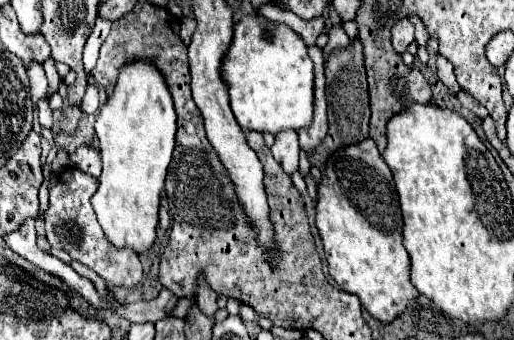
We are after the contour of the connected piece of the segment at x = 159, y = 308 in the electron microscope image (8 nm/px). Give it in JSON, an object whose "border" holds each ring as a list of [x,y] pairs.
{"border":[[[163,289],[155,299],[151,301],[143,301],[143,303],[131,303],[131,305],[121,305],[121,303],[115,303],[115,313],[129,319],[131,323],[155,323],[163,317],[169,317],[171,315],[171,309],[175,309],[177,305],[177,297],[169,291],[169,289]]]}

